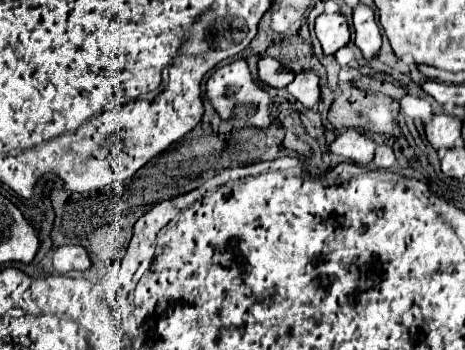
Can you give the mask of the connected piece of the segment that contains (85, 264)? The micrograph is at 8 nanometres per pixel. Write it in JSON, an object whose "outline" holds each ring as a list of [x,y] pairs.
{"outline":[[[60,246],[54,250],[52,260],[54,260],[54,270],[58,274],[90,268],[90,256],[84,246]]]}

